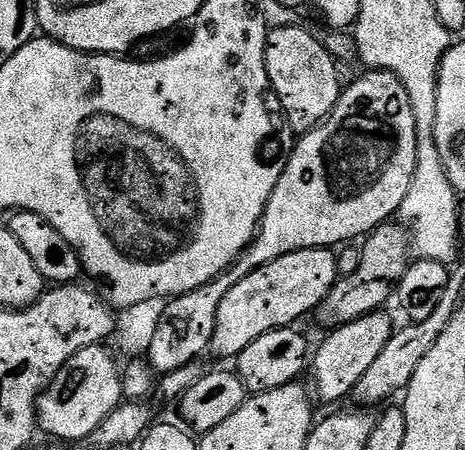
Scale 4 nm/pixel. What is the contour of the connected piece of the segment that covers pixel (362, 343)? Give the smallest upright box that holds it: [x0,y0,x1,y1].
[310,311,394,404]

